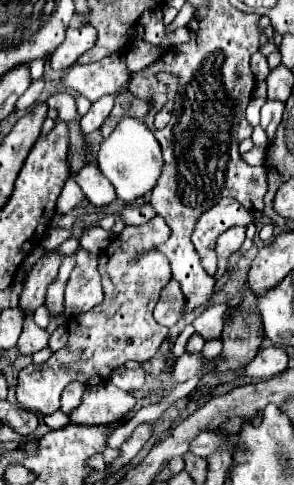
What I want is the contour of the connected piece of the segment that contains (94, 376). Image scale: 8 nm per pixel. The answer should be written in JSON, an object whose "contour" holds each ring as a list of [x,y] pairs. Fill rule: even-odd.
{"contour":[[[156,216],[142,226],[126,226],[98,258],[102,274],[104,300],[90,312],[78,314],[68,322],[68,346],[54,352],[54,358],[40,366],[26,366],[18,374],[16,398],[26,410],[52,414],[60,408],[60,394],[70,382],[102,384],[128,360],[144,362],[156,354],[168,328],[156,324],[152,310],[160,290],[172,279],[168,258],[158,252],[158,245],[170,238],[164,218]]]}

